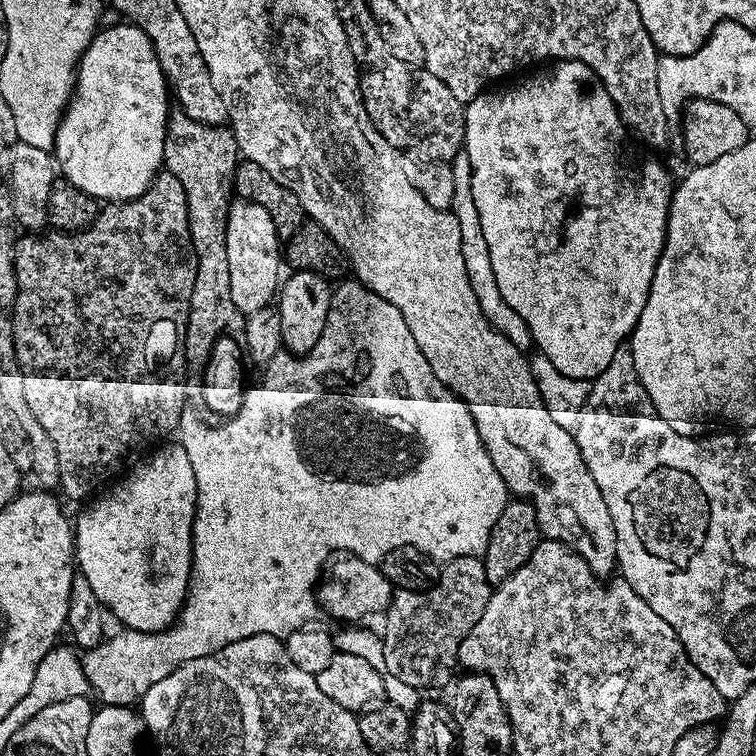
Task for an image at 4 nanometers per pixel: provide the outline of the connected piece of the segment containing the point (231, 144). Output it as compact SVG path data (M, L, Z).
M173 111L168 118L168 133L164 139L163 167L178 182L182 182L182 190L186 190L186 206L188 207L188 225L190 238L196 255L196 276L194 277L194 294L190 294L190 314L184 339L184 362L189 373L203 373L213 359L214 342L229 331L228 327L238 319L234 302L230 298L230 266L226 262L226 230L228 229L228 206L230 203L230 185L236 177L236 165L240 156L240 147L236 145L236 137L228 126L203 124L194 122L186 113Z

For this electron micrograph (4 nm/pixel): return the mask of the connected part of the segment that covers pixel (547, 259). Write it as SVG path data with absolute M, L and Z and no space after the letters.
M561 60L553 63L551 67L552 69L550 69L549 72L540 72L537 76L528 76L525 80L520 80L517 84L510 85L509 88L498 89L497 92L492 92L493 90L479 92L473 100L467 101L467 103L464 104L464 147L462 151L468 154L470 158L470 170L472 171L470 186L474 194L474 206L478 206L478 218L482 218L482 234L485 235L486 246L489 248L489 254L486 259L492 267L493 274L496 276L498 290L502 293L505 300L515 305L520 313L522 322L528 324L528 329L532 335L535 347L540 354L552 356L561 348L561 357L558 354L552 356L554 366L556 366L563 375L567 375L568 378L582 379L591 382L602 374L602 370L606 370L606 366L610 366L610 362L614 358L614 354L617 350L625 347L626 341L631 337L633 330L636 328L638 318L646 306L648 295L650 294L650 282L654 282L654 270L658 266L658 258L662 254L664 243L666 242L666 234L668 233L668 211L672 205L674 179L672 180L671 174L668 173L658 161L648 160L644 164L644 173L637 178L636 184L631 184L628 180L619 180L620 156L616 151L620 148L620 139L623 138L624 132L626 136L626 125L624 119L620 117L620 109L616 107L607 89L604 88L604 84L592 72L590 66L586 66L577 60Z

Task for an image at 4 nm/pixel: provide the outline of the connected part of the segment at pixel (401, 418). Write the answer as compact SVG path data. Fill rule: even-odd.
M349 278L345 284L339 285L337 283L332 294L332 309L328 315L324 333L322 338L318 338L314 350L310 350L305 356L301 357L293 356L287 350L281 350L273 360L263 365L262 372L264 372L264 377L261 378L260 384L254 385L253 388L251 385L245 391L244 401L236 415L220 422L222 424L218 425L217 428L212 424L203 424L198 417L191 416L191 414L185 414L180 418L178 442L186 450L186 454L190 454L190 462L194 466L194 478L196 479L196 517L192 527L192 579L188 582L188 597L184 599L184 604L180 607L180 615L177 616L175 624L171 624L169 628L163 628L160 632L139 632L133 628L124 628L119 630L120 632L114 633L113 636L111 633L103 644L89 648L83 653L84 673L88 679L89 689L94 693L94 696L96 692L97 697L95 696L95 699L97 701L100 699L99 703L101 705L113 708L132 708L136 706L139 700L141 703L147 697L150 686L154 686L154 682L162 682L162 678L166 678L166 674L174 674L174 670L178 670L183 664L190 662L194 658L212 656L214 653L220 652L226 646L230 646L242 638L250 638L251 636L287 638L294 630L311 625L315 621L312 619L315 618L316 614L318 615L317 587L318 581L321 579L322 573L325 571L326 565L330 560L330 557L328 558L328 551L336 552L334 554L357 556L374 565L379 565L384 557L393 555L397 550L407 548L422 550L424 555L437 562L447 562L456 558L466 558L467 556L483 557L486 546L490 542L490 534L494 530L494 522L498 522L498 514L502 514L502 510L508 505L510 499L508 487L506 482L502 482L502 474L498 474L498 470L494 470L494 462L490 462L490 454L486 454L486 446L482 446L482 438L478 434L478 426L474 422L468 406L462 403L445 384L438 382L434 370L430 370L430 362L426 362L422 350L418 350L418 342L414 342L414 334L410 334L410 326L406 326L406 318L402 318L398 306L390 306L390 302L386 302L386 298L378 298L378 294L374 294L368 287L357 282L355 279Z

